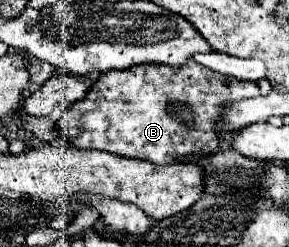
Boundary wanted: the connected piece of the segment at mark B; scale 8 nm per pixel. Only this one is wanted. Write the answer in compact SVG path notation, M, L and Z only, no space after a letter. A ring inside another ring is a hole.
M183 63L183 67L167 67L167 65L139 65L131 67L127 71L105 71L103 75L97 77L95 87L87 91L79 103L71 105L71 109L65 111L65 115L57 121L59 135L67 143L79 149L101 149L101 151L111 151L115 155L123 157L133 157L133 159L143 159L151 161L155 165L167 165L173 163L175 159L191 153L215 153L219 145L219 137L213 131L213 123L221 113L221 105L225 101L235 101L235 99L247 99L247 97L257 97L259 87L253 81L233 81L233 83L209 83L207 81L207 67L199 63ZM177 99L183 101L191 107L193 117L195 117L195 127L189 129L185 123L179 123L179 119L171 117L167 113L167 101Z

